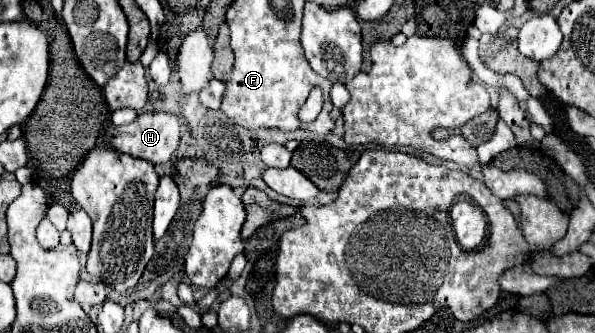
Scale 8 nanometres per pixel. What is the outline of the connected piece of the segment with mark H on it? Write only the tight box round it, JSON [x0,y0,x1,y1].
[106,113,180,165]

